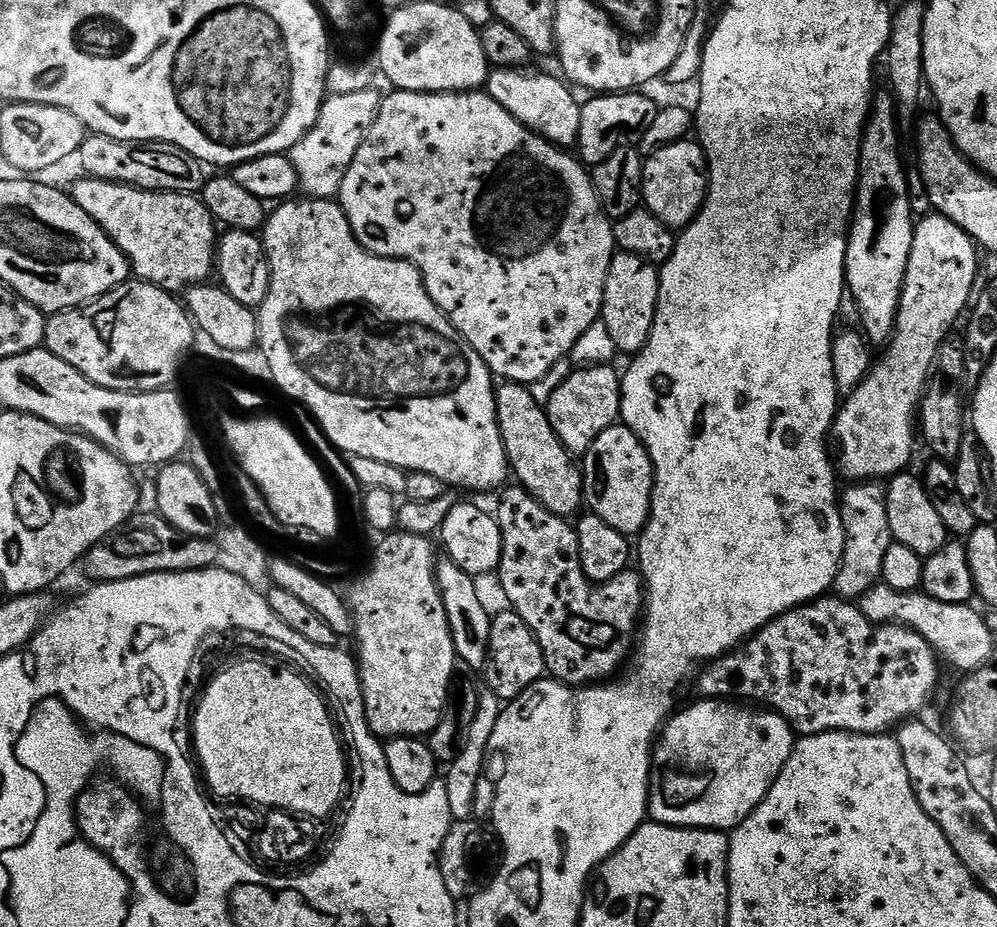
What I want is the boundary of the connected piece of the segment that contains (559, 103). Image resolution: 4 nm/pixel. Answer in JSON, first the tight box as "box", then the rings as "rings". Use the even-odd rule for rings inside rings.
{"box":[486,67,582,149],"rings":[[[497,67],[495,70],[489,71],[486,85],[488,96],[494,98],[494,102],[498,102],[498,106],[507,110],[518,123],[527,126],[531,132],[538,133],[542,139],[549,140],[557,148],[575,149],[580,138],[580,109],[582,105],[574,100],[572,88],[561,78],[548,77],[537,70],[528,71],[523,67]]]}

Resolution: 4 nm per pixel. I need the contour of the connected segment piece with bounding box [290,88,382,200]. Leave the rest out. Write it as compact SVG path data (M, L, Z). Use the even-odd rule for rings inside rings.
M372 88L354 94L329 95L325 99L318 122L292 147L290 153L299 191L305 197L318 200L339 197L342 178L350 162L354 162L354 154L358 154L358 146L362 146L378 114L381 99L381 93L376 93Z

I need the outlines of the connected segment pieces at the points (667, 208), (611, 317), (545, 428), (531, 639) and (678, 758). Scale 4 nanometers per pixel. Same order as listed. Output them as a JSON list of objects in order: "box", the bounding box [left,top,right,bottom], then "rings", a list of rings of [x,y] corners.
[{"box":[642,138,708,230],"rings":[[[685,138],[651,153],[644,160],[642,204],[673,230],[683,229],[700,213],[708,194],[708,160],[695,139]]]},{"box":[600,251,660,354],"rings":[[[617,251],[606,274],[606,290],[600,311],[600,319],[606,322],[606,330],[614,341],[617,353],[635,354],[646,346],[650,330],[654,326],[658,306],[660,268],[650,260],[643,260],[638,254]]]},{"box":[496,382,584,518],"rings":[[[511,382],[501,383],[496,388],[498,430],[508,455],[508,466],[514,480],[516,476],[515,483],[529,492],[539,504],[546,506],[550,514],[572,518],[584,504],[582,472],[577,465],[576,468],[572,465],[572,453],[565,448],[558,434],[554,434],[554,426],[550,426],[545,405],[536,401],[532,391],[527,384]]]},{"box":[482,610,545,702],"rings":[[[505,610],[492,616],[490,638],[488,639],[488,663],[482,675],[487,691],[496,695],[497,700],[507,702],[522,695],[531,684],[545,675],[544,655],[535,634],[517,612]]]},{"box":[648,698,794,830],"rings":[[[700,698],[697,701],[697,704],[692,704],[689,708],[684,709],[681,707],[679,711],[669,716],[656,737],[648,773],[648,816],[657,824],[671,824],[678,828],[731,830],[741,824],[761,804],[766,798],[769,788],[772,787],[772,783],[780,777],[780,771],[784,769],[786,762],[792,756],[794,733],[787,722],[771,710],[753,710],[751,707],[741,706],[739,703],[729,702],[724,698]]]}]

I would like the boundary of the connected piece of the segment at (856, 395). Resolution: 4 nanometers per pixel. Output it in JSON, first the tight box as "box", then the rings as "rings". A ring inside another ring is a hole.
{"box":[830,214,978,482],"rings":[[[928,214],[924,221],[915,225],[912,233],[912,249],[910,250],[910,262],[906,266],[906,278],[902,286],[902,298],[898,306],[898,314],[896,315],[896,331],[892,334],[892,339],[888,341],[886,347],[883,349],[884,357],[877,359],[869,368],[867,376],[863,382],[857,386],[854,391],[847,393],[843,397],[842,403],[839,405],[836,421],[832,423],[832,431],[830,433],[831,443],[834,445],[835,455],[838,457],[838,472],[841,477],[845,476],[845,481],[848,482],[876,482],[883,478],[891,478],[907,469],[908,463],[912,460],[912,446],[914,440],[918,438],[918,428],[914,423],[914,413],[920,407],[920,397],[924,394],[924,389],[928,386],[930,373],[933,371],[936,355],[942,346],[944,340],[949,339],[952,327],[956,324],[956,319],[965,315],[966,309],[969,307],[970,301],[974,296],[974,289],[976,284],[976,252],[978,253],[977,245],[957,226],[954,222],[950,222],[950,218],[941,216],[939,214]]]}

